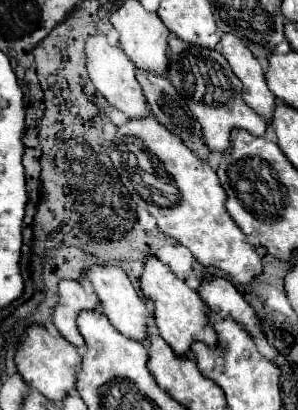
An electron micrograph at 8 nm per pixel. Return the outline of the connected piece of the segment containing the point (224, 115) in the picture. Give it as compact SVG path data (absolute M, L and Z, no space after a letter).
M169 34L169 70L167 76L181 98L187 102L189 110L197 118L203 130L203 142L207 148L223 152L229 146L229 132L231 128L245 128L253 136L263 136L267 130L265 118L255 114L253 108L245 104L241 98L241 80L225 62L219 50L207 50L203 46L195 46L183 42L175 34Z

